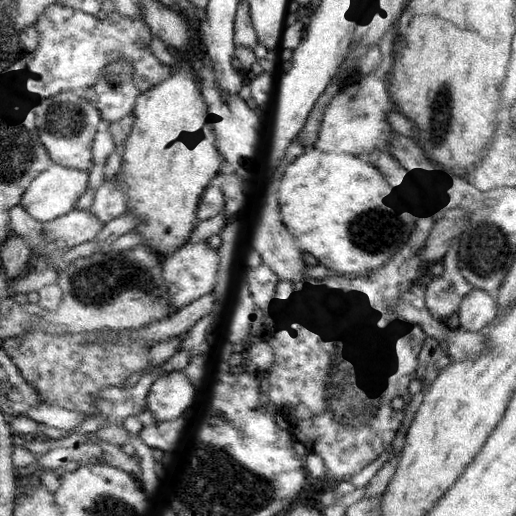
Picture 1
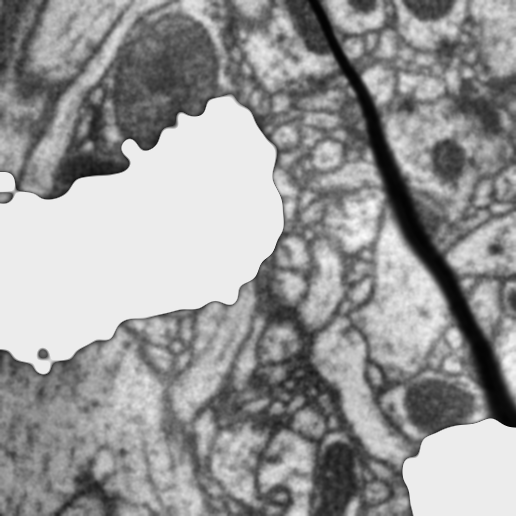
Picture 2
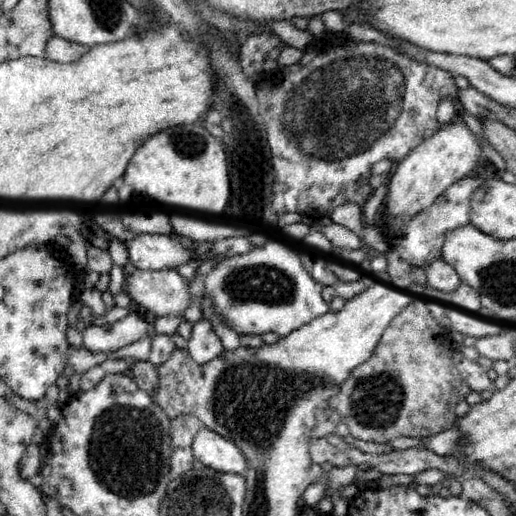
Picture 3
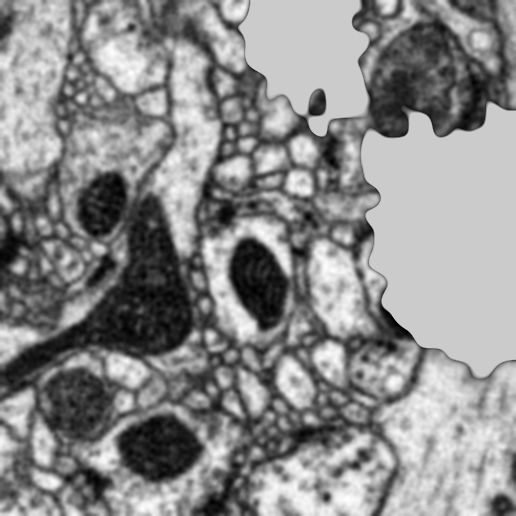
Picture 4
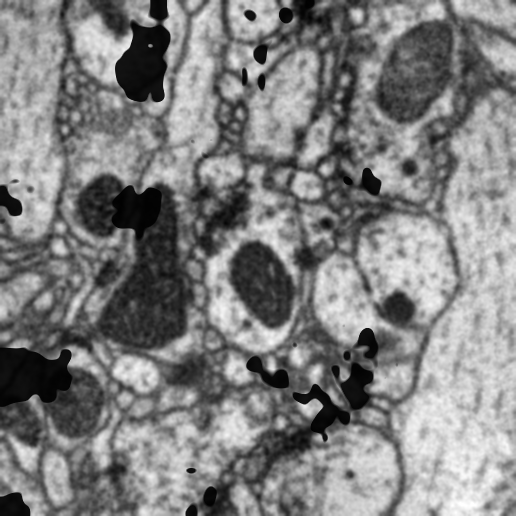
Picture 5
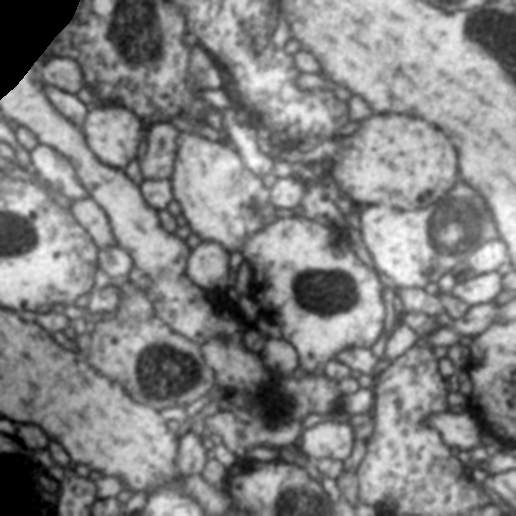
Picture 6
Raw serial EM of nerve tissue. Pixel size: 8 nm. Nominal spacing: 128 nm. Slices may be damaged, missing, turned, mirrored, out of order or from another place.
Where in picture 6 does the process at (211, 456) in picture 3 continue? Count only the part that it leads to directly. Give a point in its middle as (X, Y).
(335, 439)

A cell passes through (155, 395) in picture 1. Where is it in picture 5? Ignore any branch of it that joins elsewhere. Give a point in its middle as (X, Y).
(114, 21)

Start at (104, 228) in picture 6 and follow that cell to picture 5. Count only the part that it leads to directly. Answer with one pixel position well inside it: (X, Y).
(174, 19)

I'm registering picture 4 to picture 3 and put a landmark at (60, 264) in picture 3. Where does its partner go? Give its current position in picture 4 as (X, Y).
(341, 445)

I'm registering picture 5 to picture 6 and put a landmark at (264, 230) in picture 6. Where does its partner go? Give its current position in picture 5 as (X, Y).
(274, 196)

